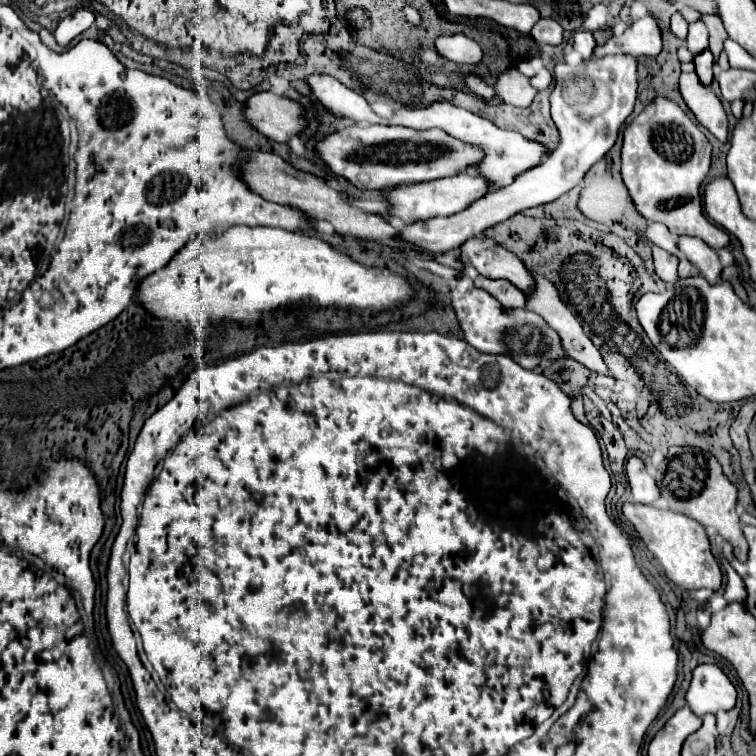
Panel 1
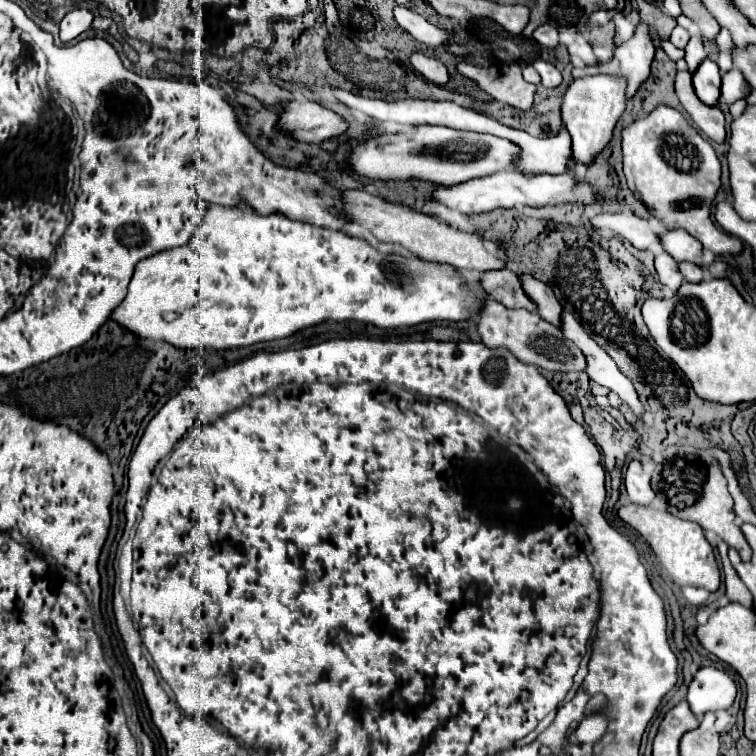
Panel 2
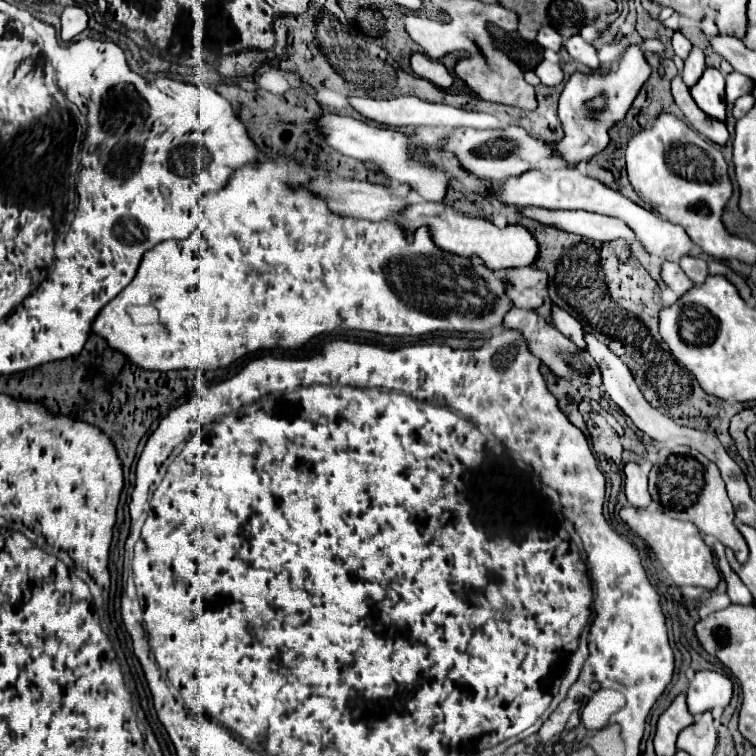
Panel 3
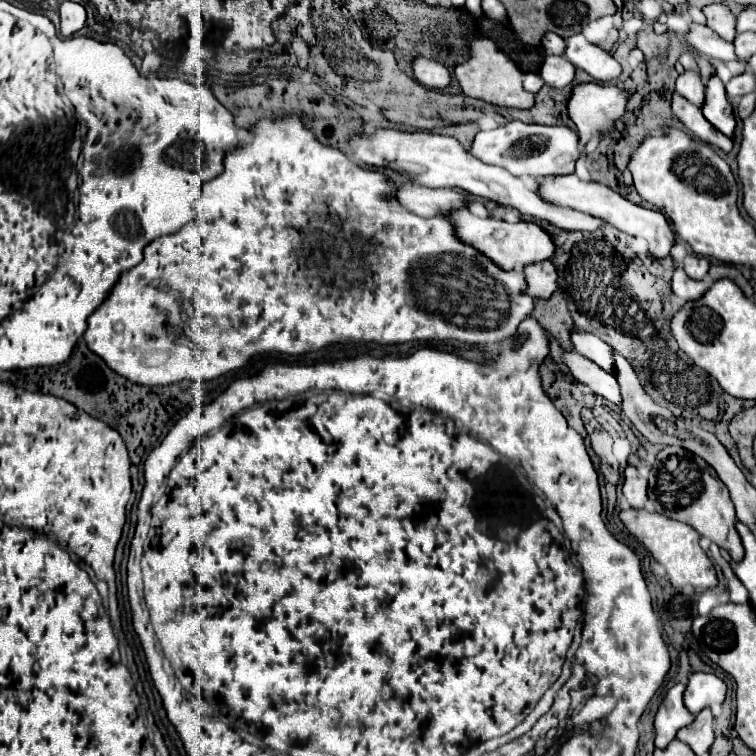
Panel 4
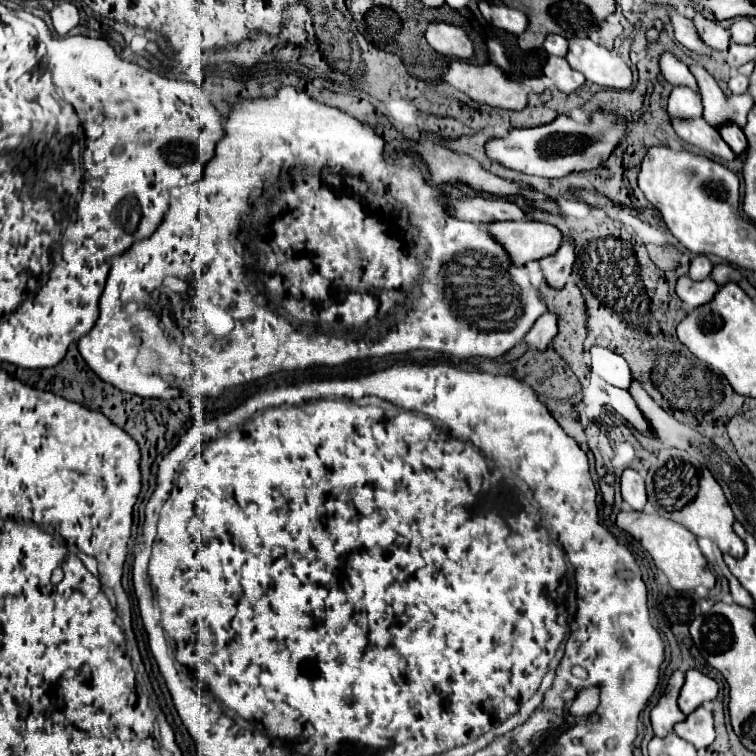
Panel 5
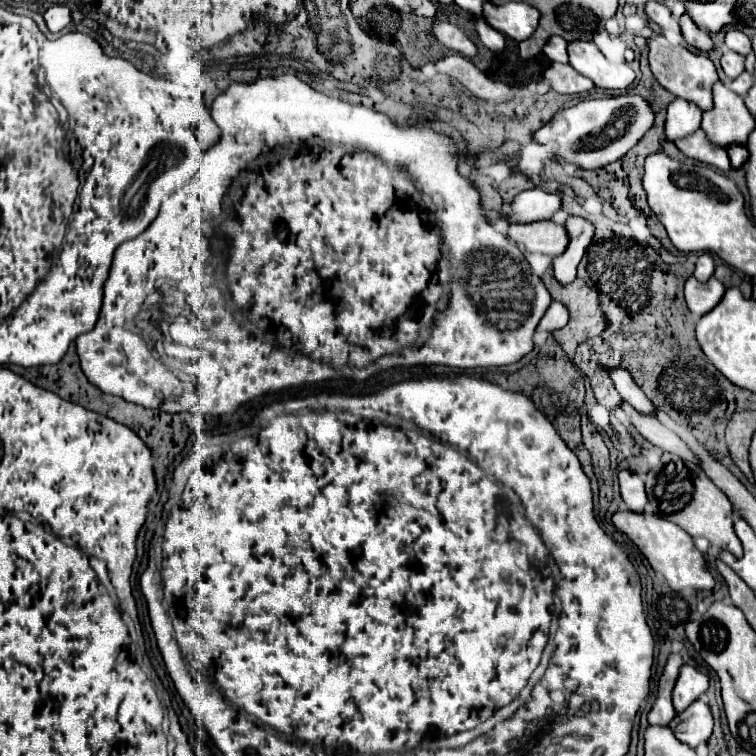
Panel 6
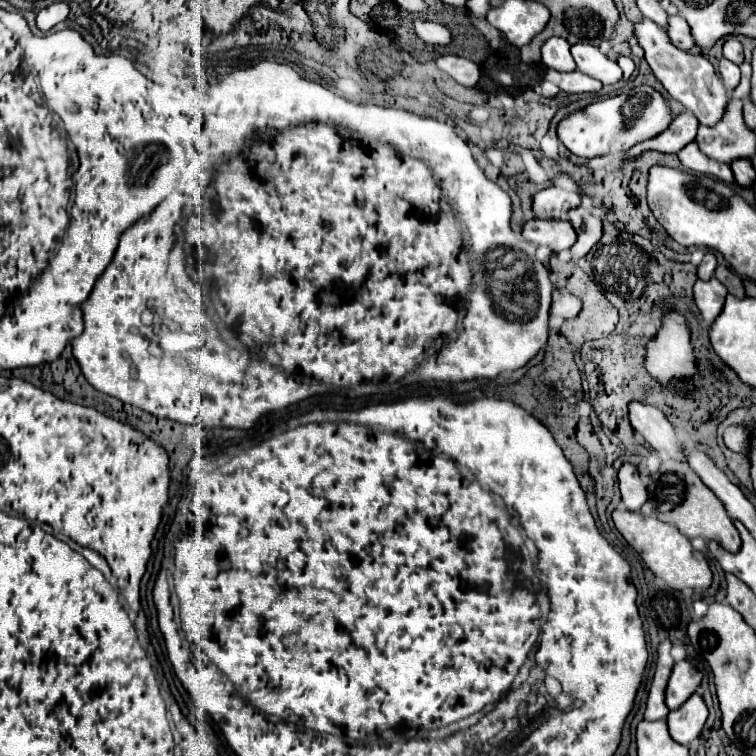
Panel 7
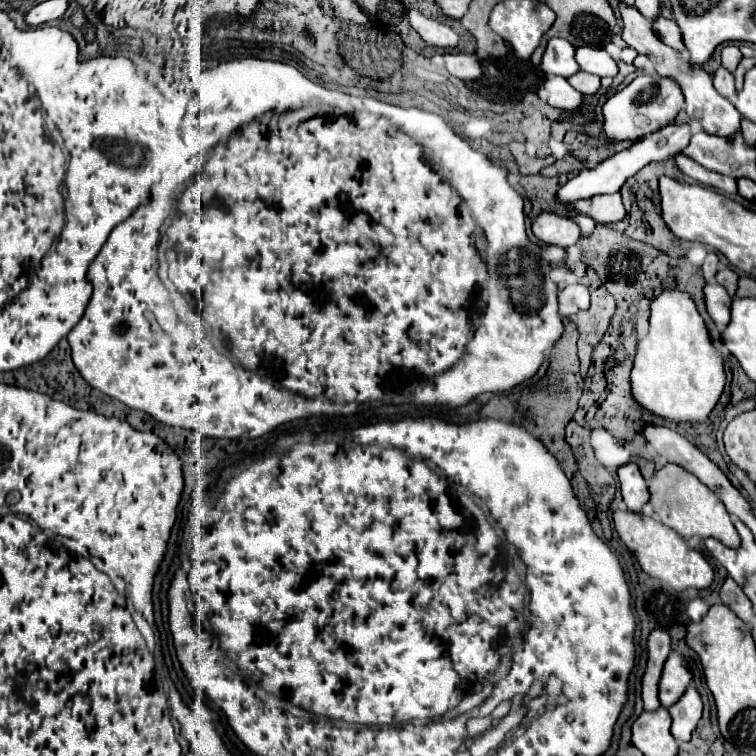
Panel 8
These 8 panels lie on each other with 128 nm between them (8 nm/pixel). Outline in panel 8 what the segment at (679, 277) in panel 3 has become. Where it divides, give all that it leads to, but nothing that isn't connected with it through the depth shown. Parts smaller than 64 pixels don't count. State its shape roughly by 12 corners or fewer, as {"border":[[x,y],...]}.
{"border":[[704,286],[706,312],[716,328],[724,330],[730,322],[726,288]]}

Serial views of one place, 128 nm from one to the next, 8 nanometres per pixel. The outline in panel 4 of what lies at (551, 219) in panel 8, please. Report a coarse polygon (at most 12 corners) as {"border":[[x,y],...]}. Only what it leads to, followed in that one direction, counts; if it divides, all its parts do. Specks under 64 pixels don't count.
{"border":[[456,208],[456,238],[498,268],[520,270],[554,254],[534,222],[508,224]]}

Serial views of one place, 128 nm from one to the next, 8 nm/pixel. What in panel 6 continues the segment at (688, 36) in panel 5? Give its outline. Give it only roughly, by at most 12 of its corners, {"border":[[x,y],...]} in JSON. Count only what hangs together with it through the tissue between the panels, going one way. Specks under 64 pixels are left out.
{"border":[[648,2],[646,14],[664,36],[682,42],[678,20],[660,2]]}

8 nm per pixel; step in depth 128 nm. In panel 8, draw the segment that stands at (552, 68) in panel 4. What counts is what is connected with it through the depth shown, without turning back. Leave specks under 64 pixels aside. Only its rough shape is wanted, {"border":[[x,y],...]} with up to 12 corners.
{"border":[[576,72],[568,82],[582,94],[596,94],[600,76]]}

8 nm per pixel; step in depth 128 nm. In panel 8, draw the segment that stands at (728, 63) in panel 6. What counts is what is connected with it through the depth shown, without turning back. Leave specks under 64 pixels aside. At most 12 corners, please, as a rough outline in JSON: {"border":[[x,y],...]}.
{"border":[[720,66],[714,74],[716,90],[732,98],[734,74]]}

